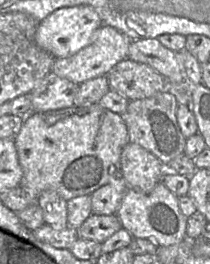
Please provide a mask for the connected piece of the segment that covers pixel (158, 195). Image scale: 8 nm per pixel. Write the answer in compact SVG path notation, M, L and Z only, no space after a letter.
M162 181L149 193L128 188L116 215L122 223L122 228L129 231L133 238L149 239L158 246L180 244L186 239L188 217L180 211L178 198Z

